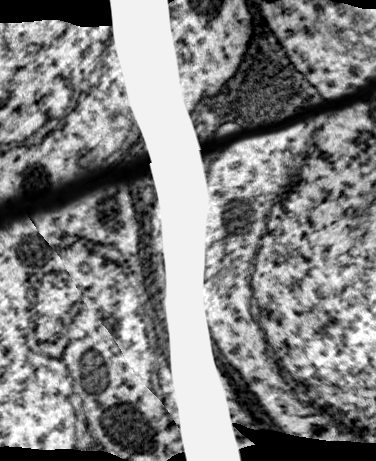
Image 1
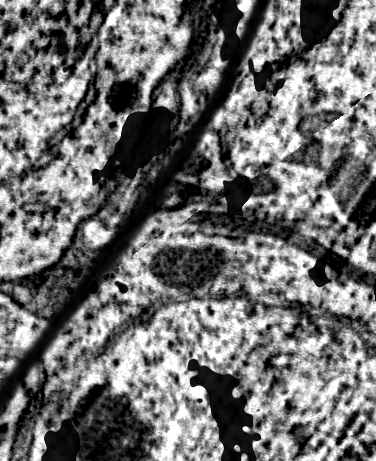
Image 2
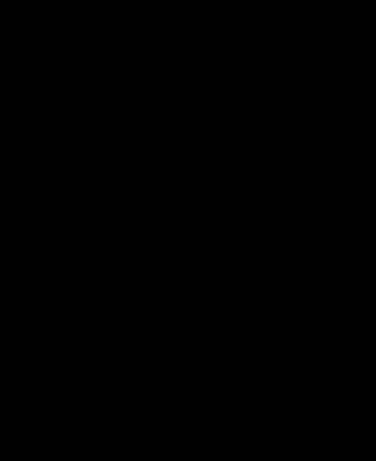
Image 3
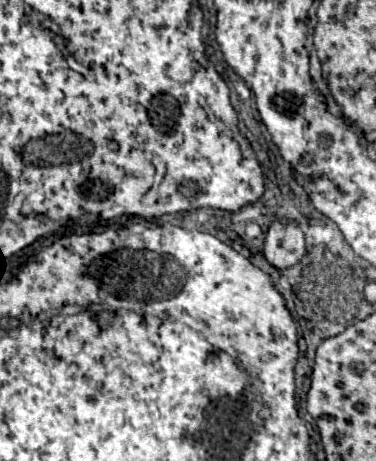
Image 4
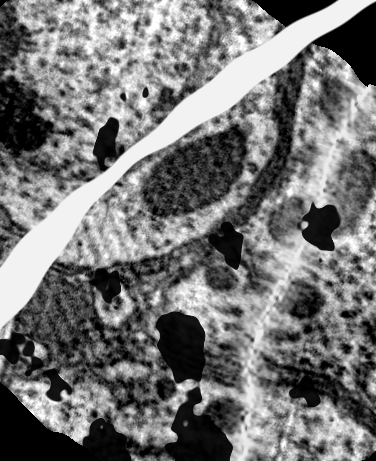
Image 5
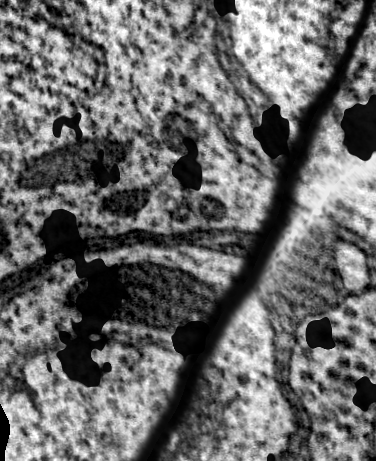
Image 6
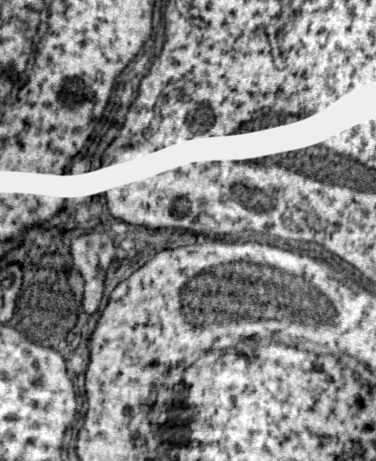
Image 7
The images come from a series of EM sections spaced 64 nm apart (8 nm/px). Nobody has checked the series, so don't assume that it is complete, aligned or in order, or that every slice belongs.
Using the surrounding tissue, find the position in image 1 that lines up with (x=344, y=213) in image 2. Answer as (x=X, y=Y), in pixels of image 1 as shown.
(x=156, y=415)

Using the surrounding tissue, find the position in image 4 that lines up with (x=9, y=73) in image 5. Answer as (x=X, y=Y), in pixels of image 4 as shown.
(x=188, y=460)

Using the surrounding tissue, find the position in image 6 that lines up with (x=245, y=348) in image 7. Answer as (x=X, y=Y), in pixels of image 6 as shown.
(x=150, y=359)

